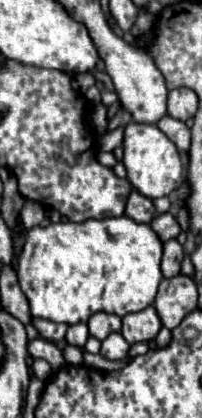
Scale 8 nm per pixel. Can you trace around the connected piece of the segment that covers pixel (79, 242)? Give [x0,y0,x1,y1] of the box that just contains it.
[16,215,162,325]

